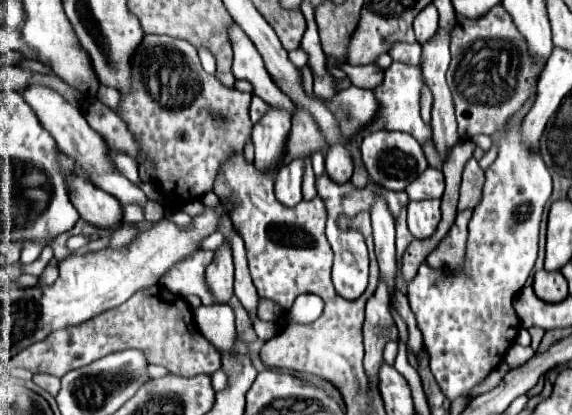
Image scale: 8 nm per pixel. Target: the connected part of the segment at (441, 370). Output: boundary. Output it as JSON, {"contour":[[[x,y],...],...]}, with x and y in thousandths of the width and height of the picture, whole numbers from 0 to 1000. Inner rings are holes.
{"contour":[[[902,292],[878,330],[867,388],[850,407],[846,475],[829,504],[818,547],[818,590],[811,643],[794,663],[773,663],[752,648],[745,634],[734,639],[727,667],[713,682],[717,740],[731,769],[731,788],[741,807],[741,836],[752,851],[752,889],[783,961],[815,952],[836,928],[871,875],[881,865],[885,841],[899,827],[909,793],[906,759],[899,749],[899,716],[916,692],[941,610],[941,542],[948,504],[965,465],[965,427],[944,373],[934,373],[909,345],[913,292]]]}

